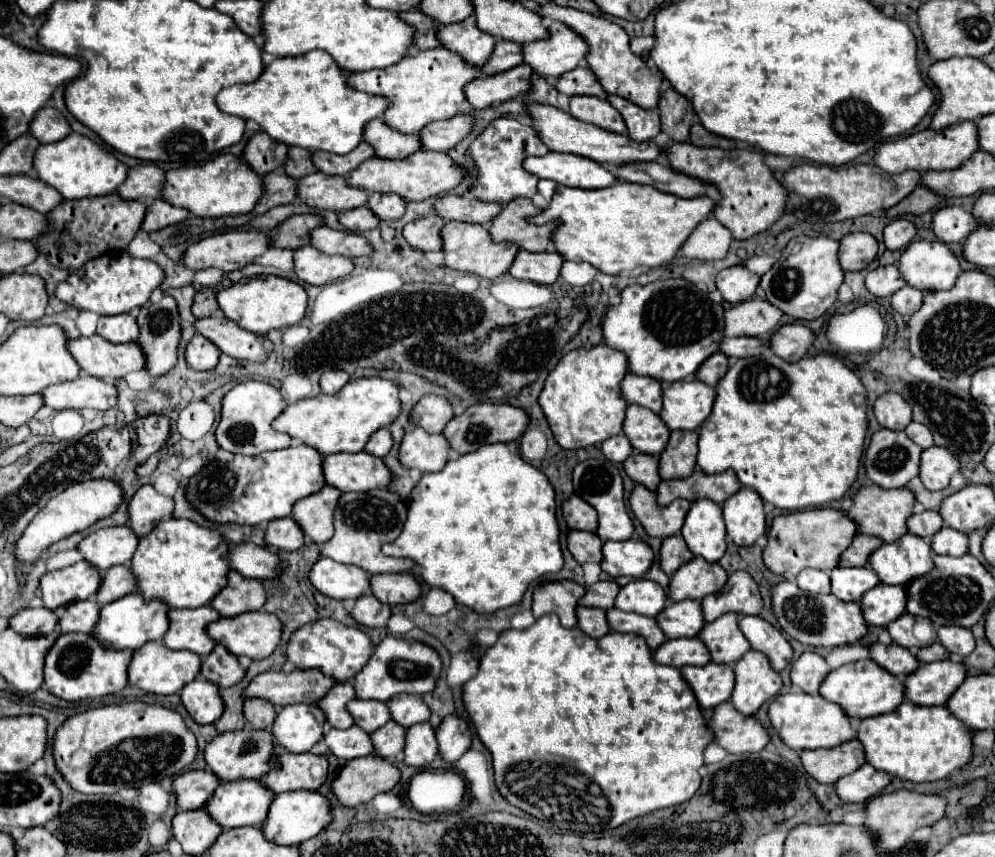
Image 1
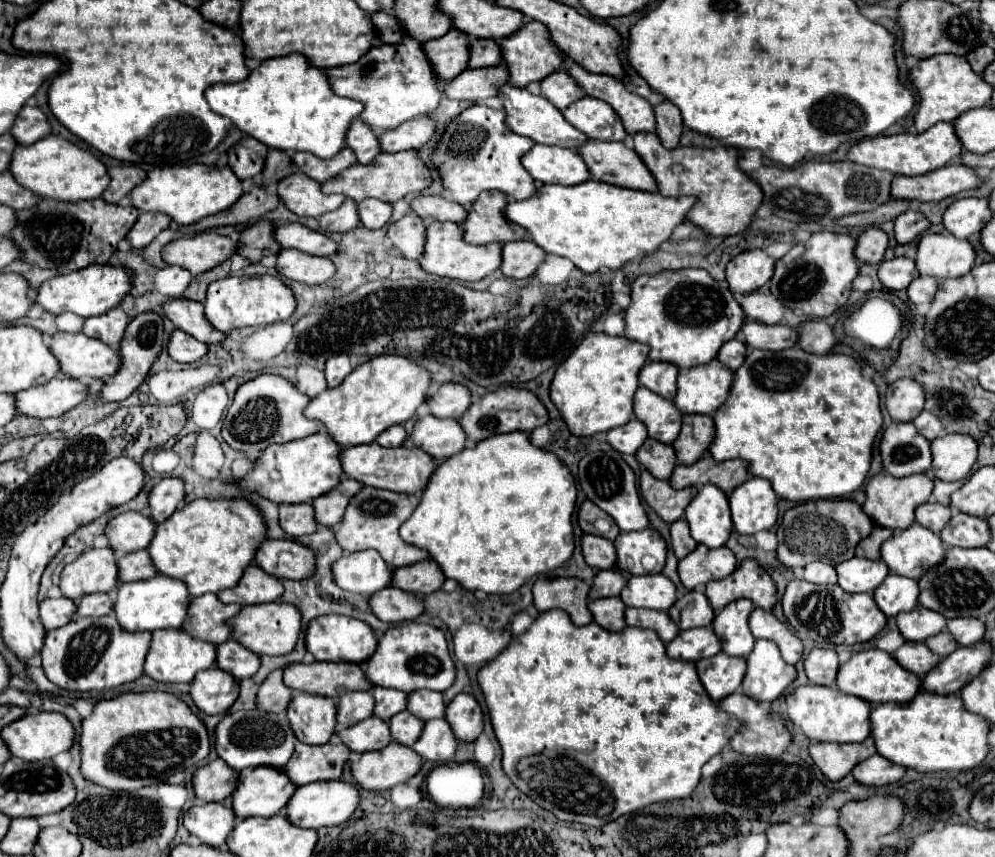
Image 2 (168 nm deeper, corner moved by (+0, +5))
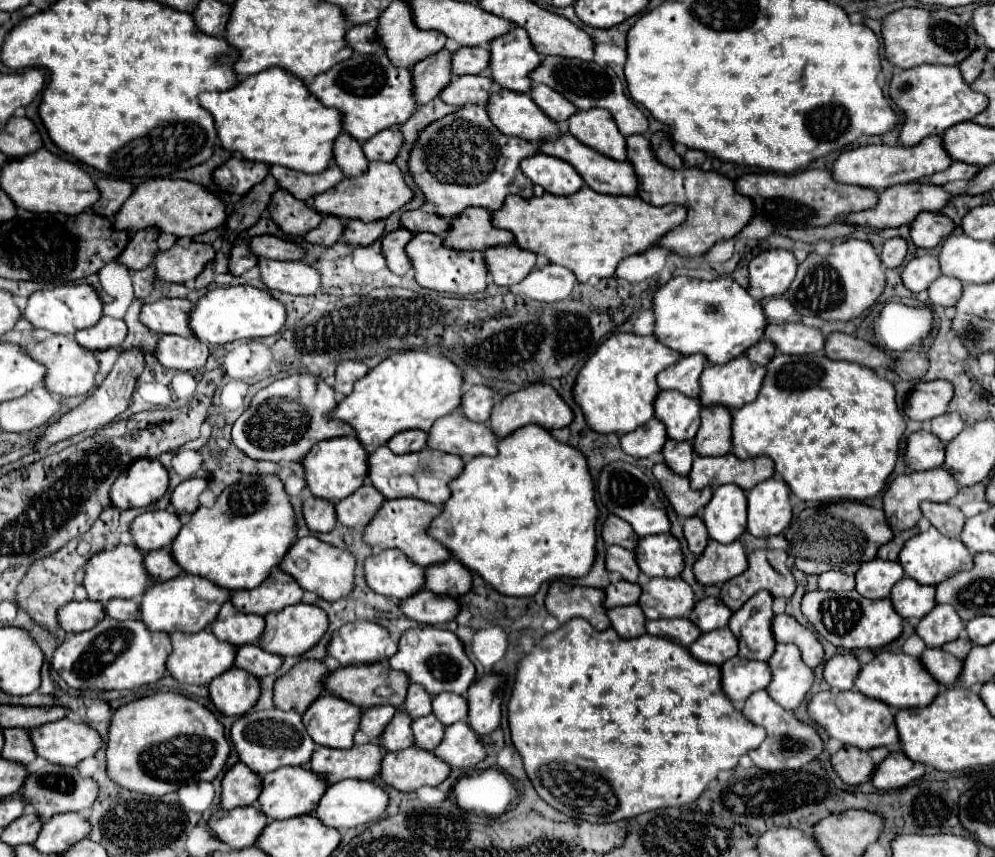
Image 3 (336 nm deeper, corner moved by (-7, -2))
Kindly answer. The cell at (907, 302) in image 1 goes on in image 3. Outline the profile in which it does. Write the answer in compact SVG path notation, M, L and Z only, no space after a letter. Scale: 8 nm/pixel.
M940 276L934 280L928 288L930 294L930 304L934 306L956 306L956 302L962 296L964 284L952 276Z

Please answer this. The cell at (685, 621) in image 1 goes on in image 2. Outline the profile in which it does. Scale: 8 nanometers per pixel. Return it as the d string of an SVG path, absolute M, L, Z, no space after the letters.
M691 591L691 603L683 609L671 607L669 617L673 617L679 629L693 629L693 627L709 627L715 613L701 591Z

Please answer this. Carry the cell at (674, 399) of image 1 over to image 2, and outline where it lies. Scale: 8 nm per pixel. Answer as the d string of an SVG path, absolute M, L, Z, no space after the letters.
M715 359L697 369L683 369L677 377L677 395L673 403L683 415L713 415L725 403L731 381L733 371L725 369Z

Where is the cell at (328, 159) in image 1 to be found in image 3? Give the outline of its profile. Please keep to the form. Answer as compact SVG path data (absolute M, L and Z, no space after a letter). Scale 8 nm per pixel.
M330 164L324 172L312 176L304 172L288 172L288 168L280 166L272 166L270 174L276 178L282 190L288 190L294 198L302 202L314 198L320 192L326 192L328 188L334 188L344 178L344 174L340 172L340 168L336 168L336 164Z

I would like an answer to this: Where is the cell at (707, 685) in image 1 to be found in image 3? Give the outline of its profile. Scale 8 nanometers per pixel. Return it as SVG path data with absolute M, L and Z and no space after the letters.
M732 658L722 664L722 686L732 702L744 702L752 692L770 684L772 672L768 662Z

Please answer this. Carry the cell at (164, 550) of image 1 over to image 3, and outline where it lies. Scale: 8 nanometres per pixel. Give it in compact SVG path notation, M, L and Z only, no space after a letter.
M244 474L236 484L226 486L212 508L200 506L190 520L182 526L180 534L172 542L170 550L174 560L184 568L186 574L208 576L214 584L228 590L252 590L260 586L270 570L282 562L286 552L296 540L296 518L284 484L274 474Z

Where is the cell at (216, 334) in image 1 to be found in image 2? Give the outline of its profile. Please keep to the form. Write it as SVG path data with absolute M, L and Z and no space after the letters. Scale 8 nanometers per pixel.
M175 299L163 305L165 315L173 321L173 325L189 335L193 335L195 339L203 341L203 343L221 343L227 335L213 329L213 325L209 325L203 305L189 301L189 299Z

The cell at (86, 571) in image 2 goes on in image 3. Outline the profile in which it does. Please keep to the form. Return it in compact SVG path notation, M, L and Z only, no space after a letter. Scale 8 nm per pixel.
M118 544L112 550L98 552L96 556L88 560L86 570L84 570L84 588L88 592L88 598L104 602L104 604L112 598L140 598L146 592L150 580L152 578L144 568L142 550L136 546L126 546L126 544Z

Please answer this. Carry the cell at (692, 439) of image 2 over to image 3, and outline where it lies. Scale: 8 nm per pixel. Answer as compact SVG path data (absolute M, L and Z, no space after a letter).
M714 404L702 408L702 426L694 438L694 452L700 456L728 454L732 448L730 408Z

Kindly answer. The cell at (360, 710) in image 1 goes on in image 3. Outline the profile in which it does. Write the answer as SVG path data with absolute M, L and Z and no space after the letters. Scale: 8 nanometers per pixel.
M410 684L408 696L406 696L406 702L404 702L404 710L412 718L428 716L432 712L432 696L420 684Z

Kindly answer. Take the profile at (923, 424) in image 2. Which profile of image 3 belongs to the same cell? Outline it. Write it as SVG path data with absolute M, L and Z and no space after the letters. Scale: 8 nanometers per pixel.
M946 412L946 414L942 414L942 416L938 416L938 418L934 418L934 420L930 422L930 430L932 430L940 440L944 440L946 444L948 444L952 438L956 438L964 428L966 428L966 422L960 418L958 412Z

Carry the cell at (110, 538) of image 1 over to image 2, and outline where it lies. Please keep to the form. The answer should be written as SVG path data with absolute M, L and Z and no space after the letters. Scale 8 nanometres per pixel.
M127 511L109 521L105 535L115 553L135 553L147 549L153 539L153 521L139 511Z

